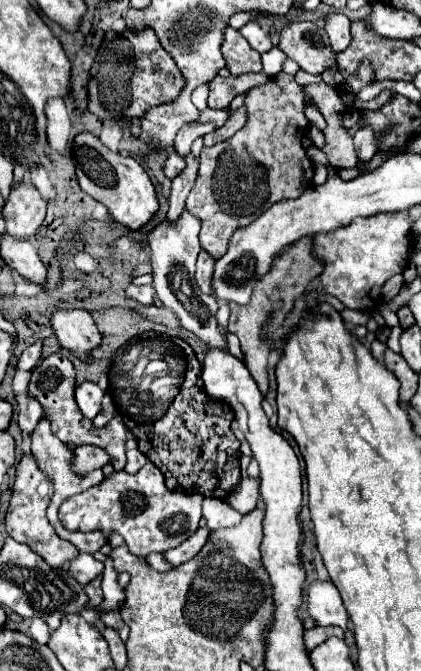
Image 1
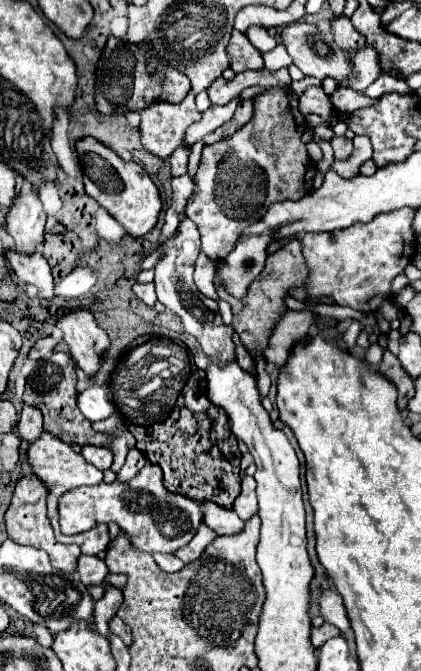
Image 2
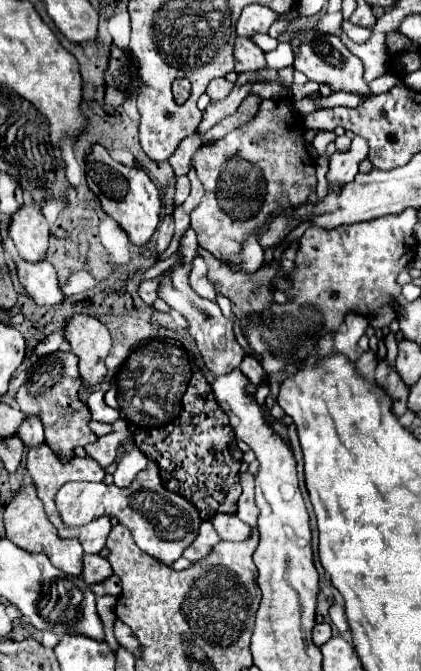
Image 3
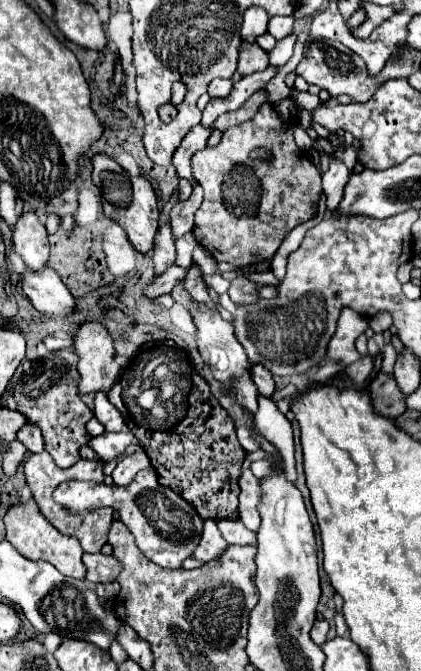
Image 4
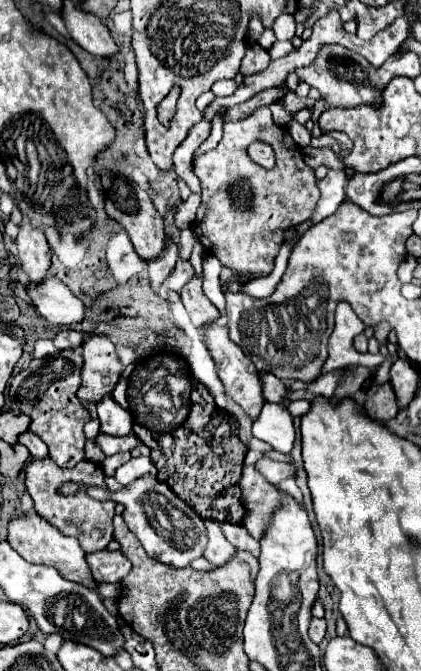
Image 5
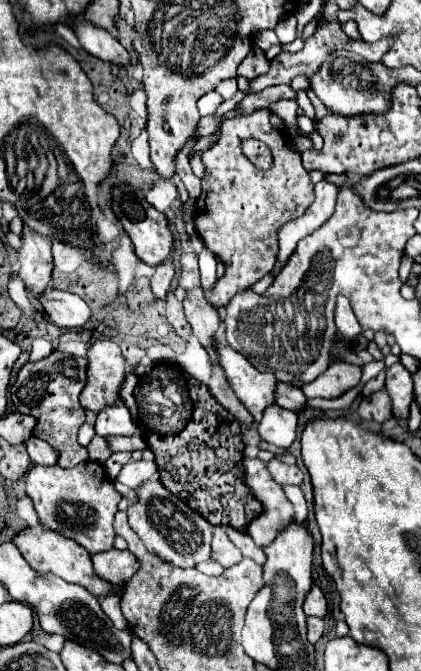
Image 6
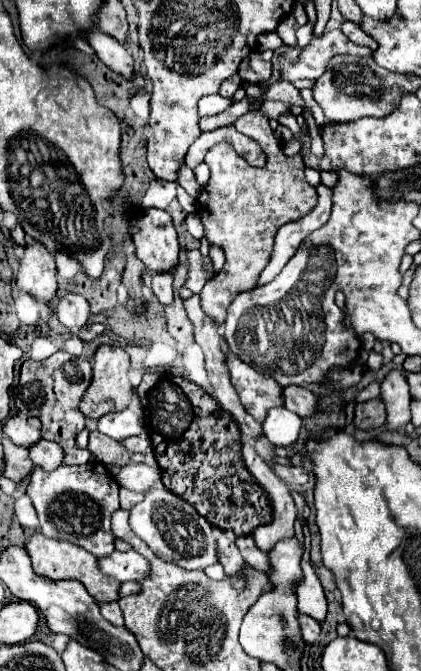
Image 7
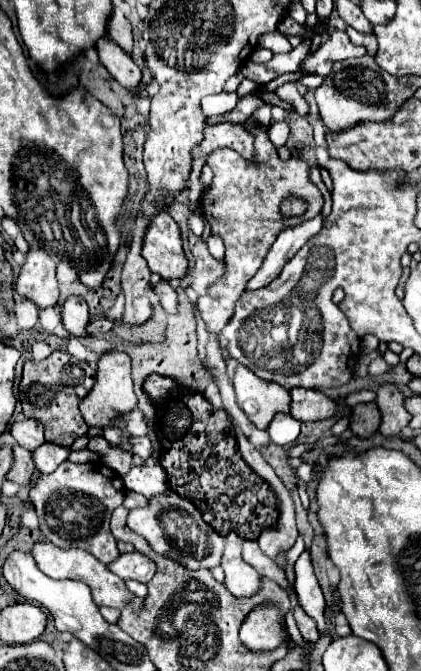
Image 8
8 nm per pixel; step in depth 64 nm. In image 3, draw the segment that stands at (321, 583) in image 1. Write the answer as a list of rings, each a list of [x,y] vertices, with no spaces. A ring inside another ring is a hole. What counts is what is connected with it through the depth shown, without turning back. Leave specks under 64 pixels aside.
[[[336,600],[330,604],[330,620],[332,620],[332,626],[336,626],[336,630],[342,634],[348,630],[348,620],[346,620],[346,614],[344,614],[344,608],[342,604],[338,604]]]

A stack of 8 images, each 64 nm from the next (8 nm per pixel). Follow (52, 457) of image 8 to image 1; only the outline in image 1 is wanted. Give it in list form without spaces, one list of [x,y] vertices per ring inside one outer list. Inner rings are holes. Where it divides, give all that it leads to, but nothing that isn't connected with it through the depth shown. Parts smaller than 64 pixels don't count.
[[[16,394],[16,402],[18,402],[18,426],[24,432],[32,432],[32,428],[36,428],[38,420],[44,414],[40,402],[28,394]]]

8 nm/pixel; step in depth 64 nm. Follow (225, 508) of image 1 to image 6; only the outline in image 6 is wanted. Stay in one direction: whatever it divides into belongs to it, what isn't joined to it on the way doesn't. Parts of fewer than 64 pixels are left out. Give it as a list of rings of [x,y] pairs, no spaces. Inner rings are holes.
[[[226,526],[226,534],[228,534],[228,538],[232,540],[232,544],[236,544],[238,550],[240,550],[244,556],[256,560],[258,564],[264,564],[264,552],[262,552],[262,548],[258,548],[258,546],[254,544],[254,540],[252,540],[246,532],[240,532],[238,528],[228,528],[228,526]]]

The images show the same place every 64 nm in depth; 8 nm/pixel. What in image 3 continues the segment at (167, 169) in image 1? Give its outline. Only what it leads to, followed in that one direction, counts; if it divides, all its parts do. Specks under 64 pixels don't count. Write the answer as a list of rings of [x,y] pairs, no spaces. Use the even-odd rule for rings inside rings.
[[[194,132],[194,134],[190,134],[188,138],[184,138],[180,144],[178,144],[178,148],[176,148],[176,152],[170,156],[170,166],[174,168],[174,174],[176,176],[184,176],[184,174],[188,174],[188,164],[190,164],[190,160],[192,160],[192,156],[194,156],[194,152],[202,146],[204,142],[202,142],[202,136],[198,134],[198,132]]]

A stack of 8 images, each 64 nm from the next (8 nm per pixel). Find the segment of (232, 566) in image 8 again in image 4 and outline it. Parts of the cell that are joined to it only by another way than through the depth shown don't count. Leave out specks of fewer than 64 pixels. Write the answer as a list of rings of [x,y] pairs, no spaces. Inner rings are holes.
[[[204,520],[202,538],[200,538],[200,544],[196,546],[196,552],[192,554],[192,558],[208,562],[208,560],[216,558],[218,554],[222,554],[226,546],[228,546],[228,542],[220,536],[220,532],[216,528],[216,522],[214,520]]]

